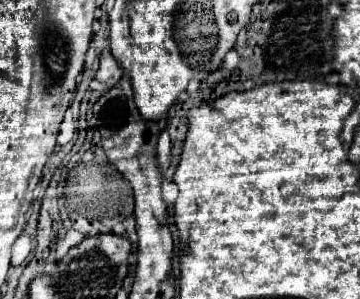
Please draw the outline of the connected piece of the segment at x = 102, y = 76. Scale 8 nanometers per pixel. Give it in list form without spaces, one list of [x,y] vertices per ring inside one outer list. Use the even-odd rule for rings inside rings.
[[[102,53],[100,55],[100,69],[96,73],[96,79],[100,83],[104,83],[106,87],[114,87],[120,81],[120,77],[122,77],[122,69],[114,61],[114,57],[110,53]]]

